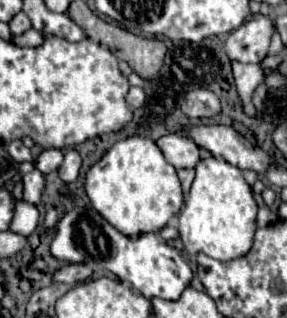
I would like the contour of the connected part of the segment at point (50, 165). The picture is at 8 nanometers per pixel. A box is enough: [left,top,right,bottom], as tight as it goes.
[35,149,63,173]

